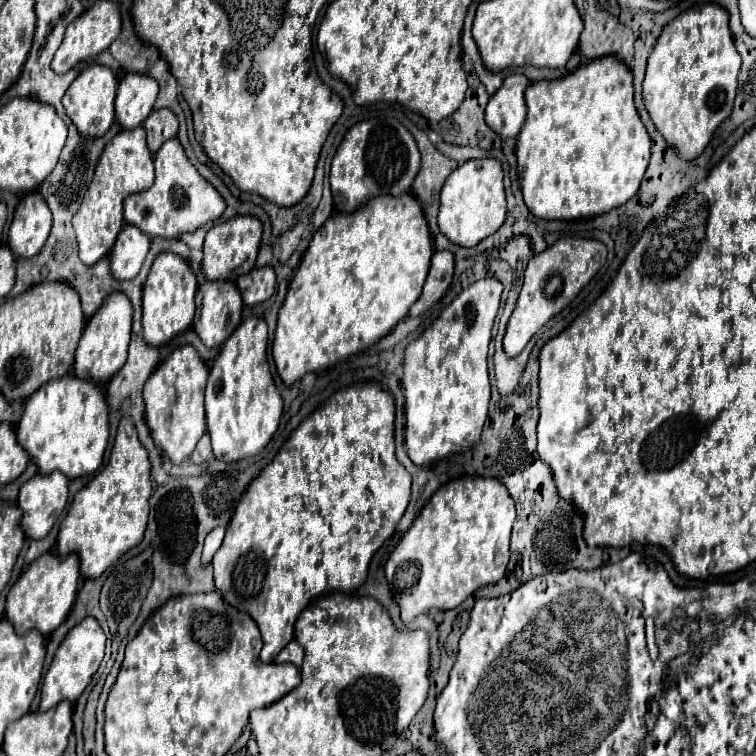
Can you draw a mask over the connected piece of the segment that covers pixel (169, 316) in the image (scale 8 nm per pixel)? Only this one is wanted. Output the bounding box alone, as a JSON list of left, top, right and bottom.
[142,253,198,347]

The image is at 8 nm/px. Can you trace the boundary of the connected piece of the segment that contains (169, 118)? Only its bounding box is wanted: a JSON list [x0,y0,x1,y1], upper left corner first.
[142,109,178,153]

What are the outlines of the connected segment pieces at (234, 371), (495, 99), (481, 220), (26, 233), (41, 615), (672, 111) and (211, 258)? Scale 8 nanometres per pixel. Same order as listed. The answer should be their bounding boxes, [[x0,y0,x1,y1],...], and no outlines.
[[206,317,282,461],[486,73,530,137],[440,159,506,247],[8,191,52,257],[4,553,82,635],[644,3,740,159],[202,215,262,281]]

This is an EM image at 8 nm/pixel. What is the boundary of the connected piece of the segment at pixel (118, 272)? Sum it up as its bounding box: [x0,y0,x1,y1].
[112,225,150,279]

